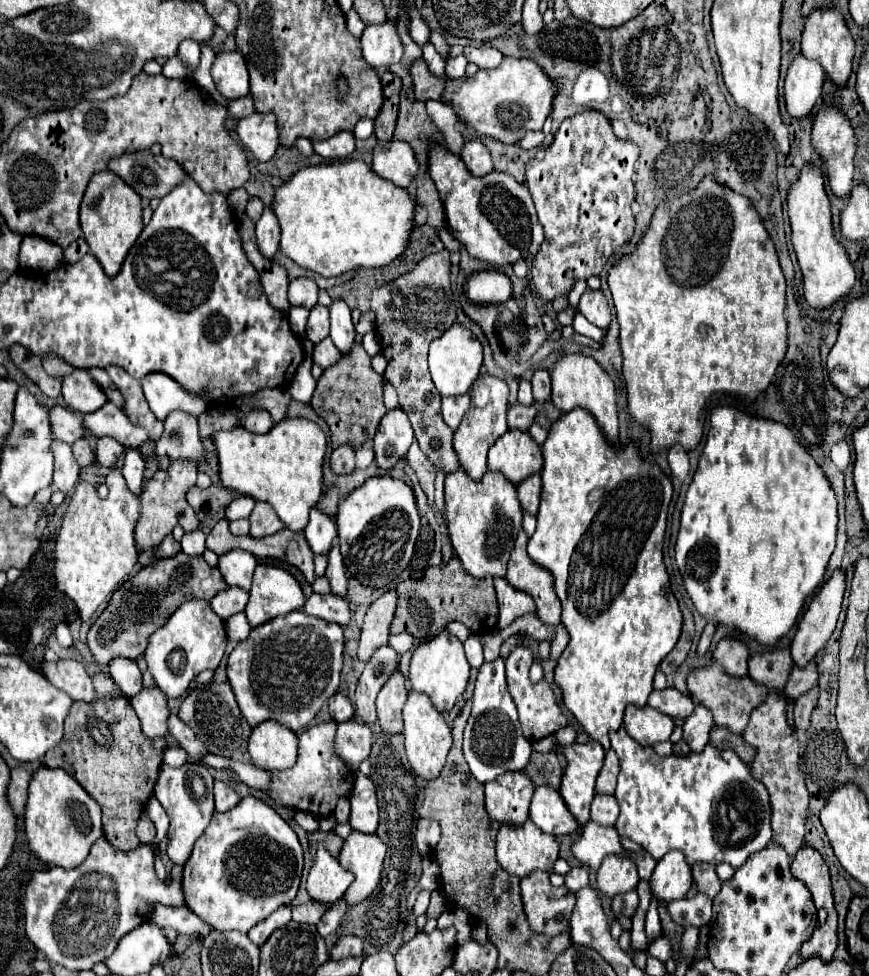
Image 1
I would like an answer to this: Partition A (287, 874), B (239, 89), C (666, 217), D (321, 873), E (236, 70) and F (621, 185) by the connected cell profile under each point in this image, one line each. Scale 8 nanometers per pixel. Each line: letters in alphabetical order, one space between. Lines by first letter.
A
B E
C
D
F

